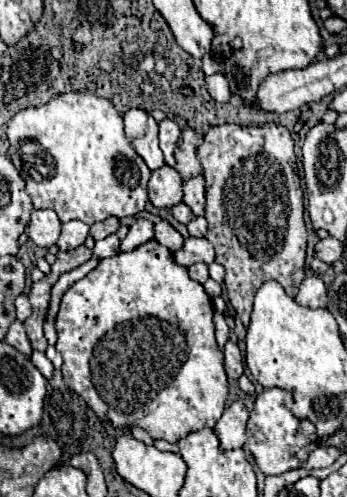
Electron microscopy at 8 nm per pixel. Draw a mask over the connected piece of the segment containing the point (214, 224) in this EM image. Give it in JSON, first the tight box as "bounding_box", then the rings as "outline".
{"bounding_box":[197,122,305,324],"outline":[[[275,122],[263,126],[239,126],[221,124],[209,128],[197,148],[197,158],[203,166],[203,176],[207,182],[207,204],[205,218],[209,222],[207,240],[215,246],[215,262],[223,264],[227,270],[225,286],[227,296],[243,324],[249,324],[253,310],[253,296],[265,280],[277,280],[289,296],[295,298],[305,272],[305,220],[303,220],[303,192],[297,184],[297,160],[293,152],[291,132]]]}

